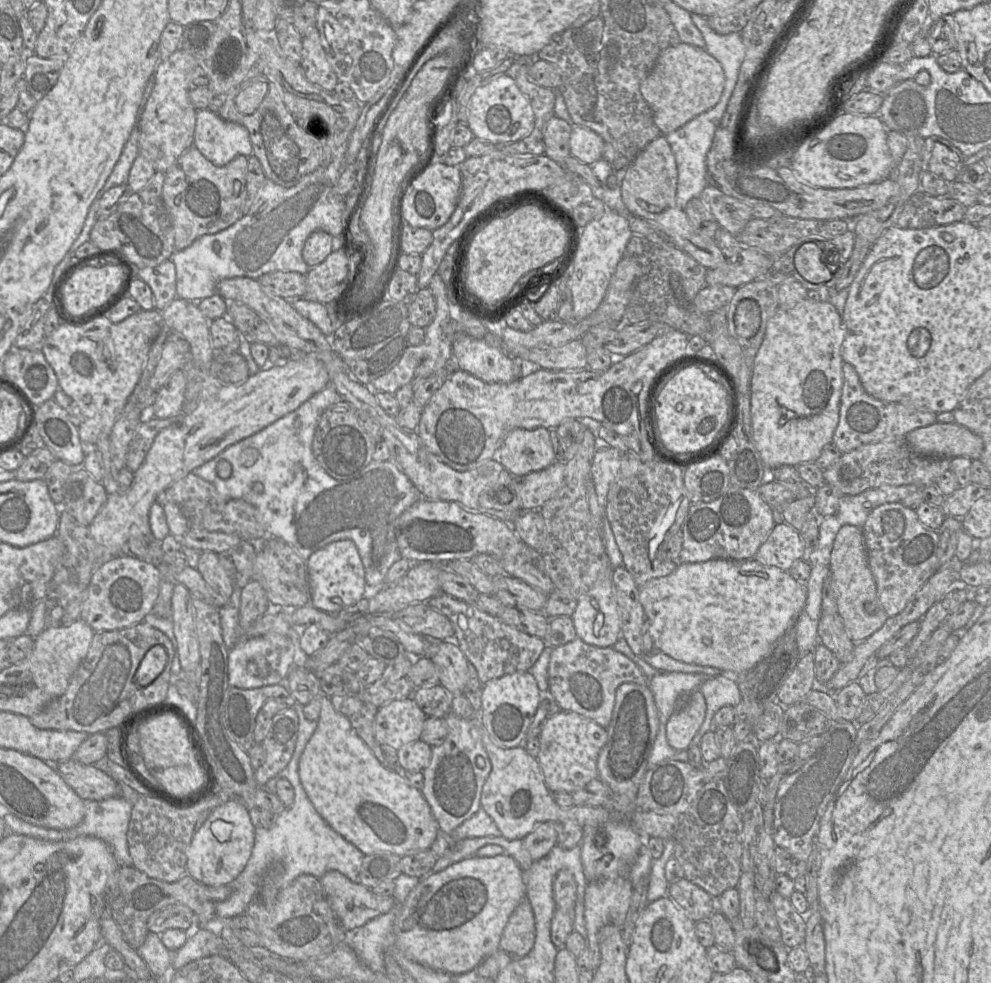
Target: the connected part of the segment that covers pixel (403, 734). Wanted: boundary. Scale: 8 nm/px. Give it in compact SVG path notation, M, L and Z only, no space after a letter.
M412 698L393 700L378 708L374 736L380 745L398 750L420 739L427 716Z

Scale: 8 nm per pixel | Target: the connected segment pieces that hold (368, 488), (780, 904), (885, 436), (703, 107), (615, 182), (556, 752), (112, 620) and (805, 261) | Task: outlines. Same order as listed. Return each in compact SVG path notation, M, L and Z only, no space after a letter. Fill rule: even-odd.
M332 385L326 386L324 389L319 391L318 393L314 394L311 398L309 398L306 402L304 402L299 408L290 412L289 414L285 415L284 417L280 418L279 420L275 421L274 423L270 424L263 430L227 447L221 453L219 453L213 459L207 461L200 467L193 470L193 474L201 477L202 479L210 482L216 488L217 492L224 497L230 497L232 499L241 499L245 502L253 505L257 509L257 520L263 525L266 534L269 538L276 538L291 546L297 554L304 560L307 561L308 558L317 550L323 548L324 546L339 540L351 540L355 543L363 567L365 571L365 582L367 586L370 586L374 589L380 589L380 587L384 584L385 576L389 570L389 568L394 564L396 561L400 560L402 557L400 555L396 535L397 535L397 520L401 516L401 514L406 511L409 507L411 507L414 503L420 500L422 497L418 490L414 487L411 483L409 478L396 466L396 464L392 460L387 461L371 461L363 470L357 473L354 477L348 480L336 480L329 476L324 469L319 465L317 460L315 459L312 451L312 442L314 438L315 430L318 426L320 418L323 412L331 405L342 401L342 397L336 391L335 387ZM246 448L255 448L259 452L259 457L256 463L252 467L243 467L239 464L238 456L240 452ZM221 460L228 461L232 466L232 473L231 476L227 479L222 479L217 475L217 465ZM255 482L260 482L264 486L264 491L261 494L256 494L252 491L252 485Z
M774 890L769 898L781 932L782 943L787 948L803 946L806 934L806 917L799 913L791 904L789 898L785 898Z
M844 362L839 422L833 435L832 444L842 453L847 453L866 444L902 440L911 431L937 422L937 415L929 410L918 410L912 406L884 402L872 397L863 388L854 367Z
M678 43L663 50L657 57L654 66L640 85L642 97L650 107L653 121L662 135L667 135L682 127L699 114L713 108L722 95L725 75L720 63L705 49L685 43Z
M603 158L590 164L590 167L600 182L599 188L592 188L593 197L601 199L609 209L628 219L632 214L625 206L621 193L626 169L615 170Z
M561 710L546 719L538 737L540 751L536 758L551 793L573 793L598 778L597 760L607 741L604 727L576 712Z
M119 555L96 568L92 573L80 619L94 632L112 631L143 622L152 612L159 595L160 571L151 563L132 555Z
M807 242L797 250L794 266L807 282L821 284L833 278L833 274L825 264L823 250L815 242Z

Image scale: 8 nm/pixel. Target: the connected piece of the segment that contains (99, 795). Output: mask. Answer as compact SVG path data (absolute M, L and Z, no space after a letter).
M69 759L58 762L56 770L84 801L122 796L119 783L95 765Z

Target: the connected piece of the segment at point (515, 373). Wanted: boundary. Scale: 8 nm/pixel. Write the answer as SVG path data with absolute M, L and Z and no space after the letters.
M457 333L452 342L452 355L459 370L465 371L486 383L509 383L522 376L520 360L513 359L502 349L491 346L483 339Z

